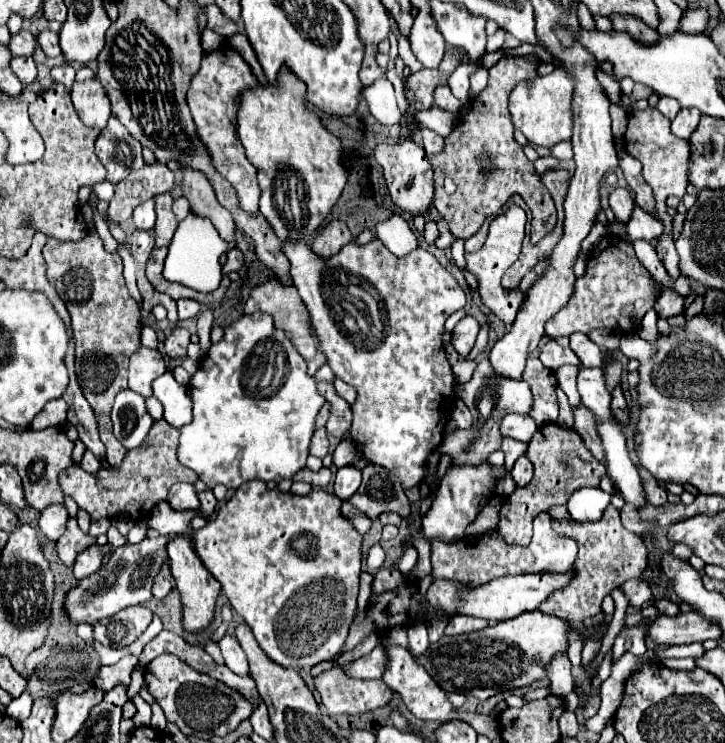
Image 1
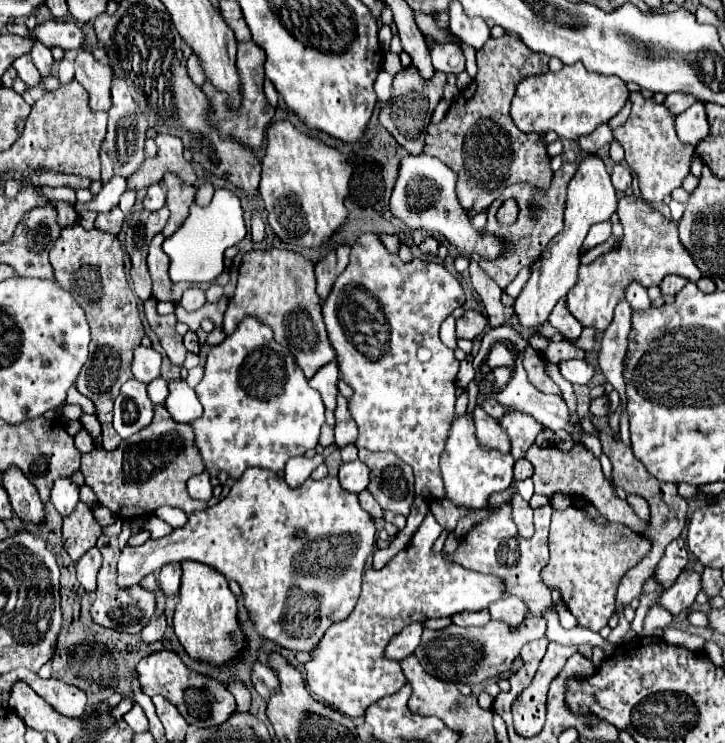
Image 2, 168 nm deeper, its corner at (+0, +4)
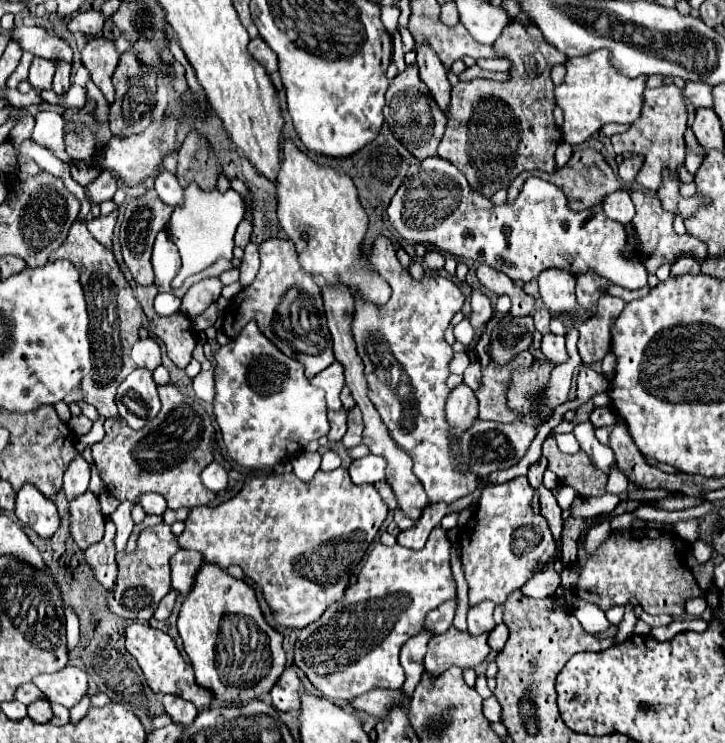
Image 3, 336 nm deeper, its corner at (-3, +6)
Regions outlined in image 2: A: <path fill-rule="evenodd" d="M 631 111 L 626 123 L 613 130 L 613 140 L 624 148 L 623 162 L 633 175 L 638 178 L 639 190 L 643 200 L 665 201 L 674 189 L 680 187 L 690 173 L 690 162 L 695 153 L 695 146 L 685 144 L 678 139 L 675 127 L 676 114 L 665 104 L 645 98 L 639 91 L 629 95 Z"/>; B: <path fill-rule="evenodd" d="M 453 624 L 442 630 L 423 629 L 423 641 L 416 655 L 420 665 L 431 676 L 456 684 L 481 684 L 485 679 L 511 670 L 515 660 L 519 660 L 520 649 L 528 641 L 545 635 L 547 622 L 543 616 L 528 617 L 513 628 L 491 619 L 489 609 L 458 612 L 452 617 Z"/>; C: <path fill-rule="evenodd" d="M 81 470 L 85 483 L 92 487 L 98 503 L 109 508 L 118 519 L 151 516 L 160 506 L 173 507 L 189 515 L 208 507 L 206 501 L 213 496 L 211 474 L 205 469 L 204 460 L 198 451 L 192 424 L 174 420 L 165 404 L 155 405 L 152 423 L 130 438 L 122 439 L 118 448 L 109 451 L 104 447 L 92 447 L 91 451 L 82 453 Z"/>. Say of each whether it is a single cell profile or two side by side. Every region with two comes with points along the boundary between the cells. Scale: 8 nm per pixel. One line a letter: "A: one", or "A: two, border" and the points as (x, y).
A: one
B: two, border (490, 618), (481, 626), (464, 627), (453, 623)
C: two, border (205, 469), (194, 474), (186, 483), (186, 491), (192, 497), (205, 501)

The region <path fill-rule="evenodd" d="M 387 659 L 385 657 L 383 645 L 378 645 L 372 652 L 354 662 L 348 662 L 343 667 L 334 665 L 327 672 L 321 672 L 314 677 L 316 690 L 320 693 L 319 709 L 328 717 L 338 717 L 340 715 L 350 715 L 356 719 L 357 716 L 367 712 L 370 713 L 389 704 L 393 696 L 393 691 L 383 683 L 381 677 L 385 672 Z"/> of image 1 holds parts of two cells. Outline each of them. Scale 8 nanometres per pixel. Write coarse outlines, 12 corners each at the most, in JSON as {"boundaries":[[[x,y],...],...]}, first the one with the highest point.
{"boundaries":[[[383,645],[344,664],[349,678],[379,680],[386,664]],[[334,665],[314,677],[328,717],[370,713],[393,691],[379,680],[345,675]]]}

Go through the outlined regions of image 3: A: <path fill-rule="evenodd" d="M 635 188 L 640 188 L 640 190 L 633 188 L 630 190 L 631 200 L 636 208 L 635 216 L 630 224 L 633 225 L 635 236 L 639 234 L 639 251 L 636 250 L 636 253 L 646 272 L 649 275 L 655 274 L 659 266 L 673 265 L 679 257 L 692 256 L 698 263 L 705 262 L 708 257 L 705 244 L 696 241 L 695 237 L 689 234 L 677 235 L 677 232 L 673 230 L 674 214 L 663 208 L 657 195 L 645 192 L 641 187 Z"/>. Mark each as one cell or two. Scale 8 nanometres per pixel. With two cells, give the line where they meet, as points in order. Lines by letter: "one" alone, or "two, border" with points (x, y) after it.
A: one

